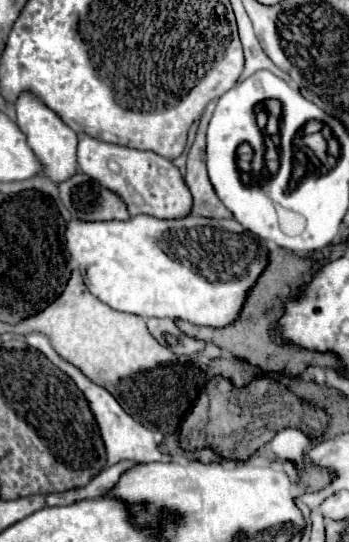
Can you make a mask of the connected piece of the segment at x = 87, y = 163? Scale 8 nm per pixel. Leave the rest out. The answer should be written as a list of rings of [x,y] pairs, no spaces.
[[[79,135],[77,163],[83,173],[91,175],[95,181],[107,189],[119,193],[127,203],[131,215],[153,215],[159,219],[175,219],[191,213],[191,193],[179,173],[179,169],[165,157],[153,151],[137,151],[113,143],[99,141],[89,135]]]

